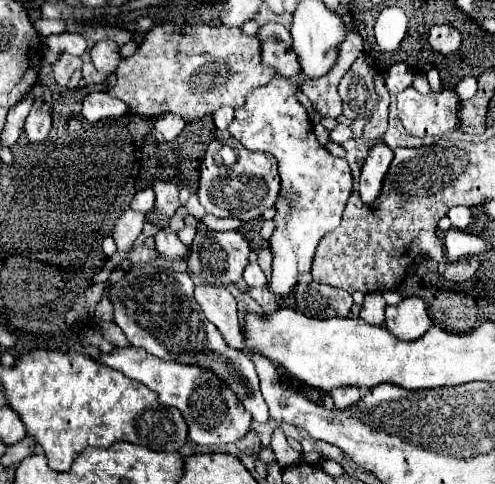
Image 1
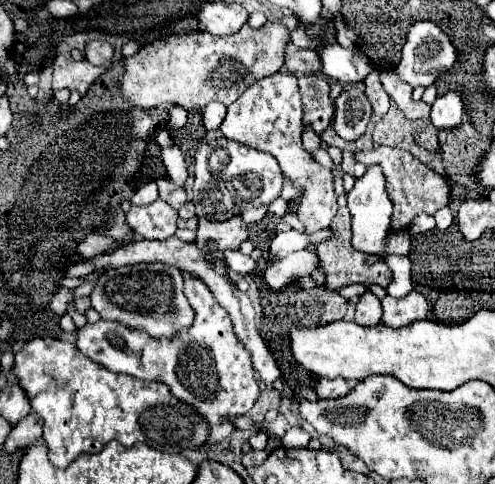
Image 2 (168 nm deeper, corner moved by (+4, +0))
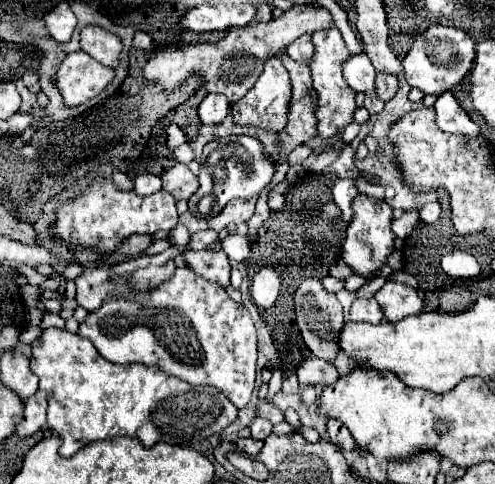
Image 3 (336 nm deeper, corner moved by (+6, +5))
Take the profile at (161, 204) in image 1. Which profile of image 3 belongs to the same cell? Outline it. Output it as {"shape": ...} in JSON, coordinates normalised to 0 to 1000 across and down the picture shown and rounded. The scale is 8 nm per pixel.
{"shape":[[[356,337],[347,349],[327,357],[327,378],[331,378],[331,390],[347,399],[356,415],[384,411],[388,399],[400,390],[396,362],[388,362],[388,353],[368,337]]]}

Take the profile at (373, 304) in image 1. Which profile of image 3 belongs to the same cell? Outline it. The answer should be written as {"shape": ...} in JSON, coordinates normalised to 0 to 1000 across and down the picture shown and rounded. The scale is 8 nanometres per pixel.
{"shape":[[[715,618],[707,634],[707,663],[735,663],[735,667],[768,667],[772,663],[772,638],[764,622],[752,618]]]}

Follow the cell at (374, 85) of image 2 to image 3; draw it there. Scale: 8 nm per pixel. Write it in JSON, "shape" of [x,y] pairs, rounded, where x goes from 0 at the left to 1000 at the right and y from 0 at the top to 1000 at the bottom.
{"shape":[[[784,151],[760,155],[760,196],[768,209],[788,209],[804,188],[804,163]]]}

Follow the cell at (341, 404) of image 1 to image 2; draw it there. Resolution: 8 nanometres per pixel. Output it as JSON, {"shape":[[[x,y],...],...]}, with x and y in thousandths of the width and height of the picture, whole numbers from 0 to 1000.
{"shape":[[[646,781],[642,793],[634,798],[634,810],[642,822],[687,822],[687,818],[703,814],[707,802],[695,781],[675,781],[675,785]]]}

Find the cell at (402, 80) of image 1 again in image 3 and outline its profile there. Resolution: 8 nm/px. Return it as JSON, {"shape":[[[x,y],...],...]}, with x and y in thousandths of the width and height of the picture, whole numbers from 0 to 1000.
{"shape":[[[869,52],[857,68],[836,81],[832,101],[812,122],[816,159],[828,180],[844,180],[853,192],[889,196],[933,171],[937,155],[949,147],[958,122],[958,85],[945,68],[917,56]]]}

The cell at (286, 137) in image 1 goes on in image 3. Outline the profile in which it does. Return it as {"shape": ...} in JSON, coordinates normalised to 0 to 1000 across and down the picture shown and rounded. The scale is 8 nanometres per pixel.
{"shape":[[[549,118],[537,126],[533,134],[533,147],[529,155],[521,159],[521,167],[513,171],[513,180],[485,205],[469,217],[469,246],[473,246],[473,258],[485,258],[485,262],[513,262],[513,267],[533,267],[541,275],[562,275],[578,262],[578,250],[582,250],[582,221],[586,221],[586,155],[578,147],[578,138],[570,134],[570,126],[562,118]]]}

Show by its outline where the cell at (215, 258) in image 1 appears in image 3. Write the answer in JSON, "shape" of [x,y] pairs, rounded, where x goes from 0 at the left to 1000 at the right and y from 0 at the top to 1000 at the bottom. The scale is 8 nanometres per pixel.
{"shape":[[[473,411],[473,415],[465,415],[448,432],[444,444],[436,444],[436,448],[428,448],[420,457],[420,469],[432,473],[432,477],[448,477],[461,465],[477,465],[485,457],[501,457],[513,444],[513,419],[517,419],[517,411],[501,411],[501,415]]]}

